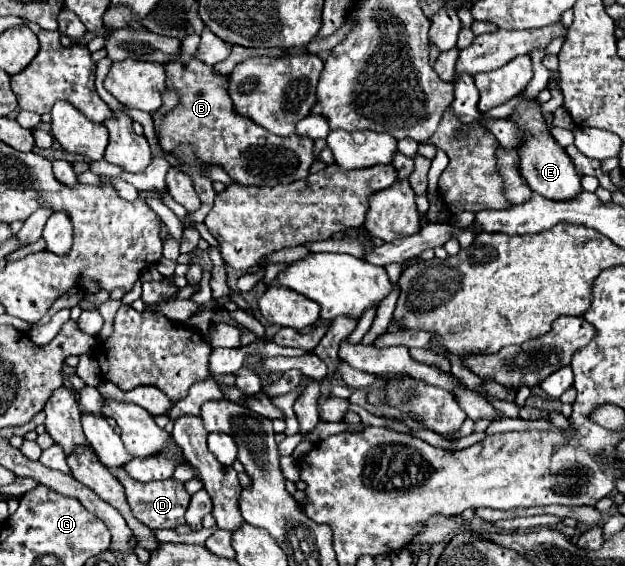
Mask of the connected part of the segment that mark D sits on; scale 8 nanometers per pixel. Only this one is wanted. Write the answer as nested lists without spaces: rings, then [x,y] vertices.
[[[111,470],[111,472],[125,486],[129,506],[133,508],[133,514],[145,526],[151,526],[151,528],[177,528],[179,524],[185,524],[185,510],[189,506],[191,496],[185,492],[181,482],[175,482],[173,478],[169,478],[169,480],[161,480],[161,482],[143,484],[143,482],[133,482],[131,478],[125,478],[125,474],[121,474],[121,470]]]

